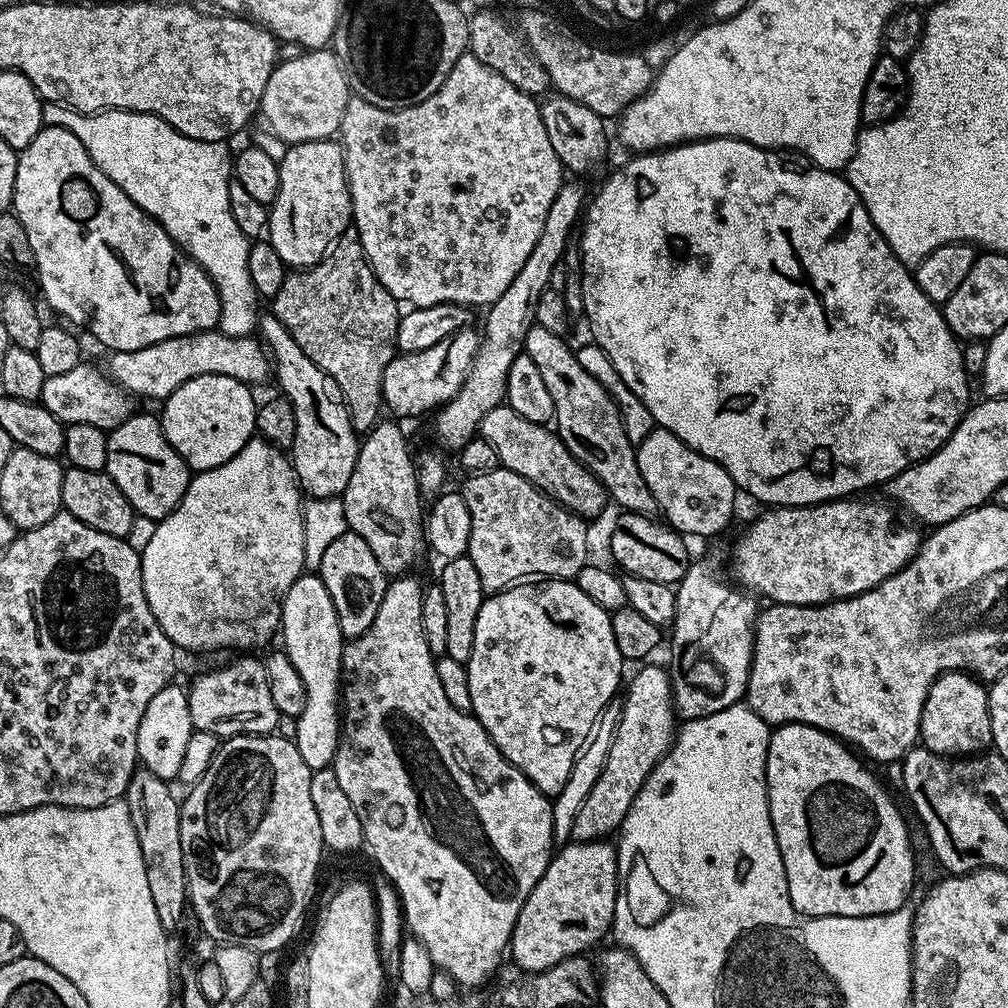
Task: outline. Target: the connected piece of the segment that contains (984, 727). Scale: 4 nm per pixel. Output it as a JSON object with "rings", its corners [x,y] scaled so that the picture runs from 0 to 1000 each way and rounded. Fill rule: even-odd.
{"rings":[[[955,665],[935,668],[923,681],[915,700],[913,734],[916,741],[941,752],[959,752],[975,747],[984,738],[980,683]]]}

